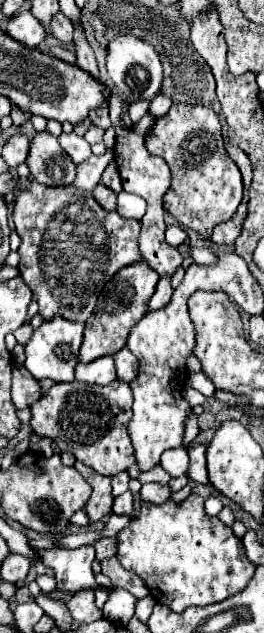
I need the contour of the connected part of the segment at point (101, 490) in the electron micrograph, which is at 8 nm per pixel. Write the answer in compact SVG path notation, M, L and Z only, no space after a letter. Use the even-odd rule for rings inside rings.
M76 461L74 465L82 477L92 485L92 497L88 499L88 505L86 505L86 513L90 517L90 521L100 521L104 519L106 515L112 513L112 501L114 501L114 495L112 495L112 477L110 475L100 475L96 473L92 467Z

